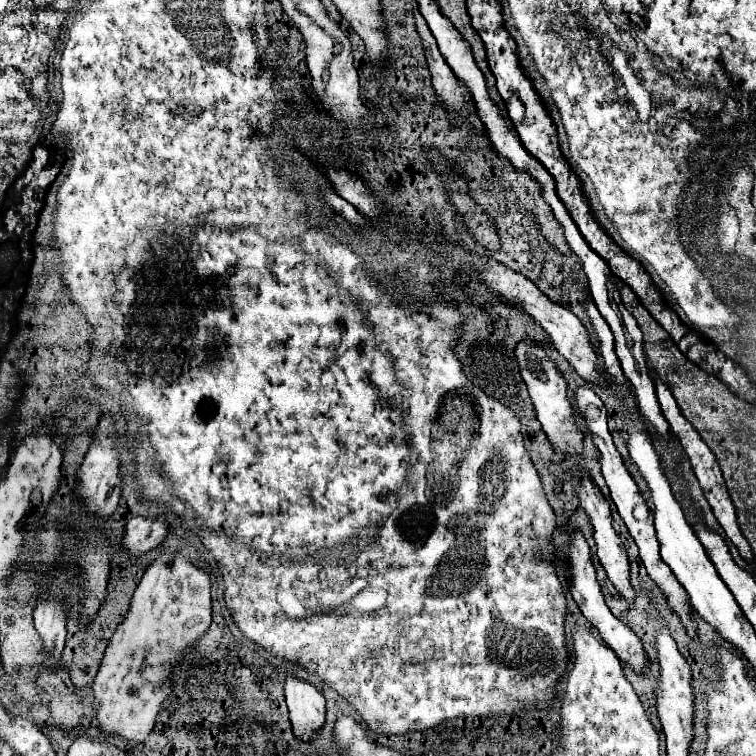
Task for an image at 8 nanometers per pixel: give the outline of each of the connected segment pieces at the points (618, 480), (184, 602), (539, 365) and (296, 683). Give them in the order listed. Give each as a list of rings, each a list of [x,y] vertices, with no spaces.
[[[577,387],[577,389],[575,389],[575,401],[577,401],[579,411],[585,411],[587,405],[597,405],[597,407],[599,407],[599,417],[593,419],[591,425],[587,425],[587,427],[589,427],[589,431],[591,431],[591,437],[593,437],[595,447],[597,447],[599,453],[601,453],[601,471],[603,471],[605,483],[607,483],[607,487],[609,487],[611,499],[613,499],[613,503],[617,505],[617,511],[619,511],[621,519],[625,521],[625,525],[627,525],[631,537],[635,539],[635,543],[637,543],[637,547],[639,547],[639,555],[641,555],[641,561],[643,561],[643,565],[645,565],[649,577],[651,577],[651,579],[661,587],[661,591],[667,595],[671,609],[681,617],[683,625],[687,627],[687,633],[689,633],[691,637],[695,637],[697,625],[695,625],[695,621],[691,621],[691,607],[687,605],[685,589],[677,583],[677,579],[673,579],[669,567],[665,567],[665,563],[663,563],[661,557],[659,557],[659,551],[657,551],[657,537],[653,535],[653,515],[649,515],[649,507],[647,507],[645,499],[639,495],[639,489],[637,489],[635,481],[631,479],[629,471],[625,469],[625,465],[623,465],[623,461],[621,461],[619,451],[617,451],[615,445],[613,445],[611,433],[609,433],[609,429],[607,429],[607,411],[605,411],[601,399],[599,399],[589,387]]]
[[[169,549],[161,553],[147,567],[139,587],[135,589],[131,609],[125,621],[115,631],[115,635],[111,637],[111,643],[105,651],[99,673],[93,681],[93,695],[95,695],[93,707],[95,707],[95,717],[99,719],[101,731],[107,735],[117,735],[127,741],[145,743],[155,725],[159,707],[171,691],[171,685],[167,683],[167,673],[171,673],[171,667],[183,655],[185,647],[189,643],[195,643],[209,629],[209,625],[211,625],[211,579],[209,575],[201,567],[193,565],[177,549]]]
[[[521,339],[521,343],[517,345],[517,361],[519,361],[519,367],[521,367],[521,375],[525,379],[525,385],[529,387],[529,395],[533,399],[537,419],[539,419],[545,435],[549,435],[549,441],[553,443],[553,447],[557,447],[557,451],[571,453],[571,455],[581,453],[583,435],[573,421],[573,409],[571,409],[567,393],[565,393],[567,383],[565,383],[563,375],[555,369],[555,363],[531,339]]]
[[[287,675],[285,697],[295,737],[307,741],[325,723],[325,697],[309,681]]]

